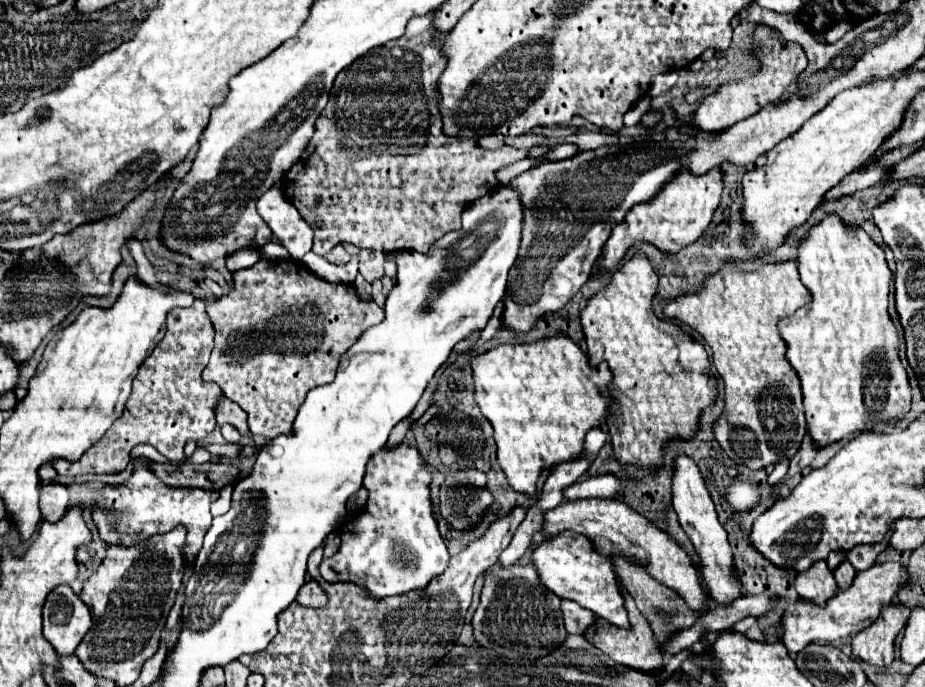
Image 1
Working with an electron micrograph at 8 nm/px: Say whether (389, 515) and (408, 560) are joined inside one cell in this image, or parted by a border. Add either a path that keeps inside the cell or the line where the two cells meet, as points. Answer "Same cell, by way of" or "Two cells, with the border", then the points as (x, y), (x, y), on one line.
Same cell, by way of (405, 537)

